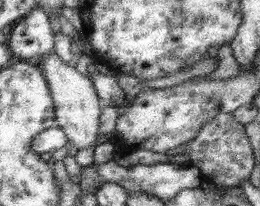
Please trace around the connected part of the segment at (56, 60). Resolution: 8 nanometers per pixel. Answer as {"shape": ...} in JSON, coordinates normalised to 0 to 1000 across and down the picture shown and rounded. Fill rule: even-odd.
{"shape":[[[208,248],[185,267],[165,267],[165,286],[142,311],[169,345],[177,393],[192,408],[192,442],[215,515],[223,612],[254,646],[254,665],[292,728],[365,718],[377,704],[377,675],[385,675],[385,602],[400,505],[388,471],[377,466],[358,388],[338,383],[331,364],[315,369],[315,354],[300,354],[288,325],[254,316]]]}

